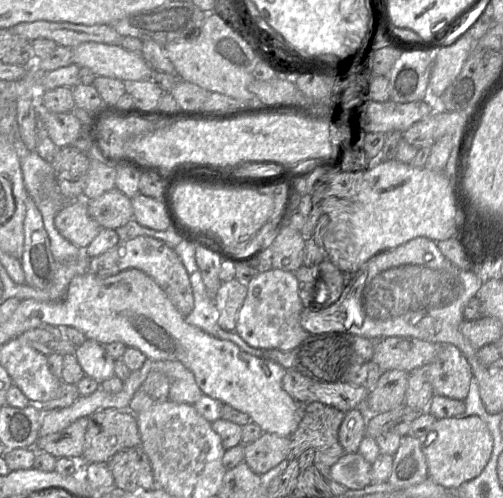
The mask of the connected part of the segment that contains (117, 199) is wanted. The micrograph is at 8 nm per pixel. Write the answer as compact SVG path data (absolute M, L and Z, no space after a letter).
M117 188L85 202L89 215L101 228L115 230L133 219L131 199Z

